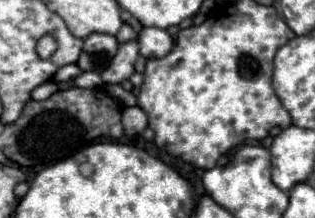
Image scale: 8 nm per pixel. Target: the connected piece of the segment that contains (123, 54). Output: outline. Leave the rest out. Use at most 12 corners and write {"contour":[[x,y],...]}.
{"contour":[[121,43],[101,73],[105,83],[123,83],[135,73],[139,43]]}

